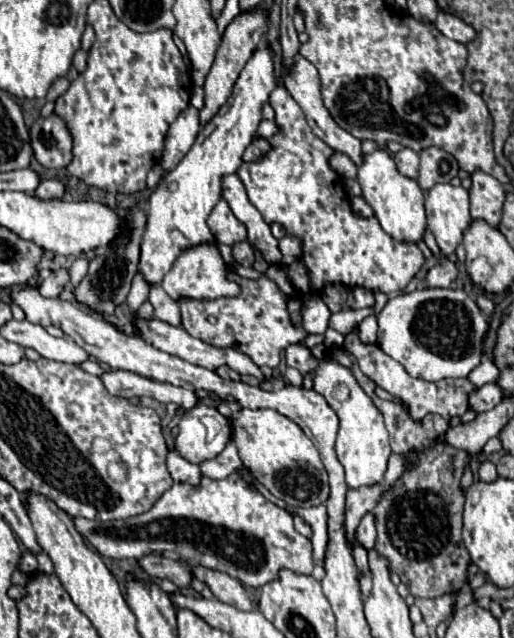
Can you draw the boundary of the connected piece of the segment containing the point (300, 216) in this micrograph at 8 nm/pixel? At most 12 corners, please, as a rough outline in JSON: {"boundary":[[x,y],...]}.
{"boundary":[[278,85],[250,203],[302,241],[310,289],[400,293],[424,265],[352,213],[334,155]]}

